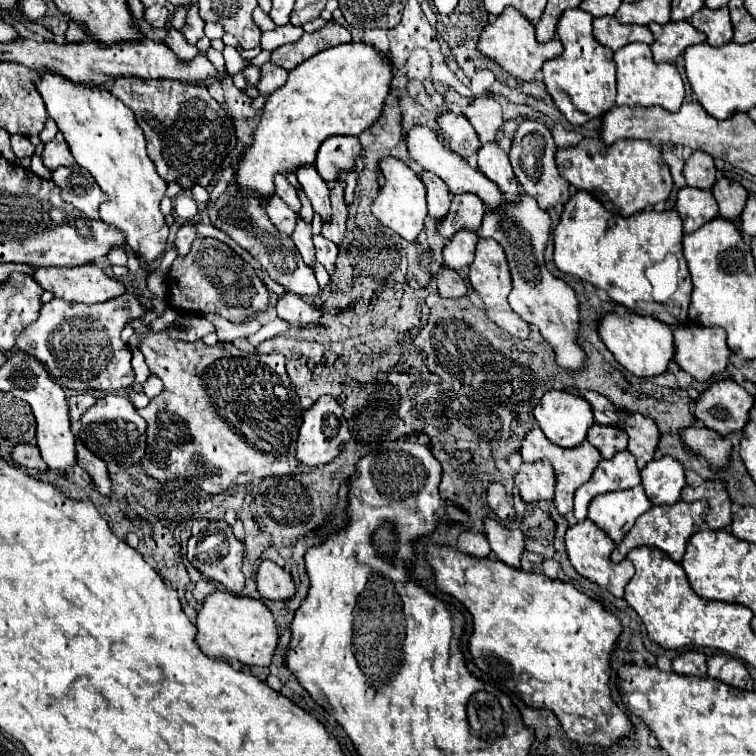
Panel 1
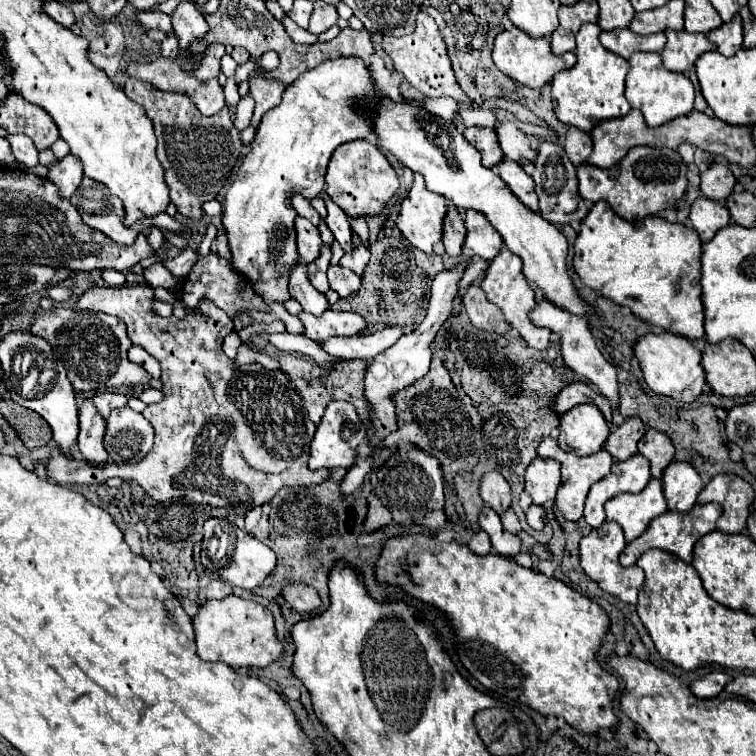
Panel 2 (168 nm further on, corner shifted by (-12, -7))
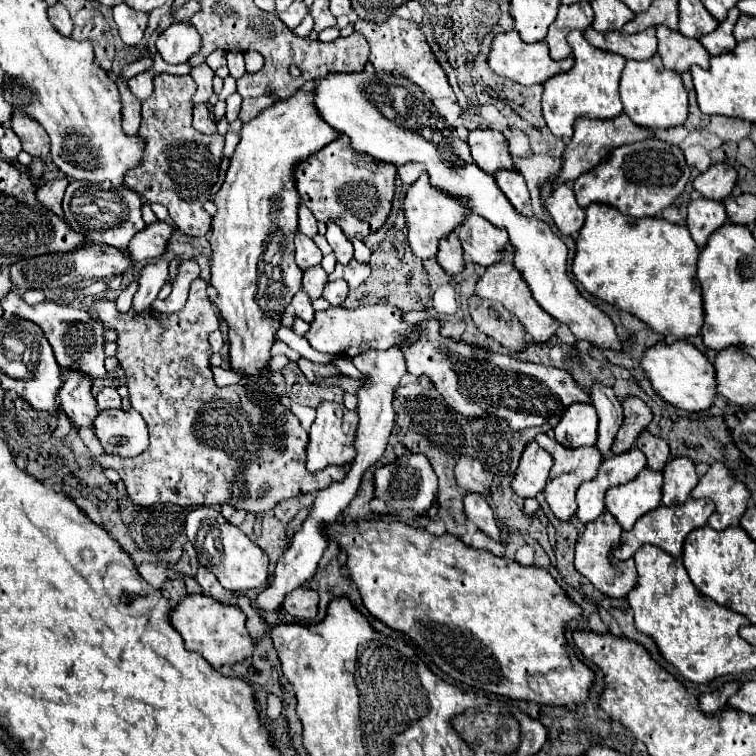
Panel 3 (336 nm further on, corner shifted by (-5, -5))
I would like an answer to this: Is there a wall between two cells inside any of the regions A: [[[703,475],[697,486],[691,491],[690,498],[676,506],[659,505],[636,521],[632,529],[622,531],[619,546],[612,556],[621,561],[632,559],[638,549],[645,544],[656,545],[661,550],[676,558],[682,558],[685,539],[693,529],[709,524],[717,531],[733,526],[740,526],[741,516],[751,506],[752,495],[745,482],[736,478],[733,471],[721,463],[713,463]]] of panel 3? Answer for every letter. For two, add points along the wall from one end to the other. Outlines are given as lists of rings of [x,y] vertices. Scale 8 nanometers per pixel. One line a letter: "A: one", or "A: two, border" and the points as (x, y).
A: two, border (690, 498), (705, 497), (713, 503), (714, 509), (707, 519), (708, 523)

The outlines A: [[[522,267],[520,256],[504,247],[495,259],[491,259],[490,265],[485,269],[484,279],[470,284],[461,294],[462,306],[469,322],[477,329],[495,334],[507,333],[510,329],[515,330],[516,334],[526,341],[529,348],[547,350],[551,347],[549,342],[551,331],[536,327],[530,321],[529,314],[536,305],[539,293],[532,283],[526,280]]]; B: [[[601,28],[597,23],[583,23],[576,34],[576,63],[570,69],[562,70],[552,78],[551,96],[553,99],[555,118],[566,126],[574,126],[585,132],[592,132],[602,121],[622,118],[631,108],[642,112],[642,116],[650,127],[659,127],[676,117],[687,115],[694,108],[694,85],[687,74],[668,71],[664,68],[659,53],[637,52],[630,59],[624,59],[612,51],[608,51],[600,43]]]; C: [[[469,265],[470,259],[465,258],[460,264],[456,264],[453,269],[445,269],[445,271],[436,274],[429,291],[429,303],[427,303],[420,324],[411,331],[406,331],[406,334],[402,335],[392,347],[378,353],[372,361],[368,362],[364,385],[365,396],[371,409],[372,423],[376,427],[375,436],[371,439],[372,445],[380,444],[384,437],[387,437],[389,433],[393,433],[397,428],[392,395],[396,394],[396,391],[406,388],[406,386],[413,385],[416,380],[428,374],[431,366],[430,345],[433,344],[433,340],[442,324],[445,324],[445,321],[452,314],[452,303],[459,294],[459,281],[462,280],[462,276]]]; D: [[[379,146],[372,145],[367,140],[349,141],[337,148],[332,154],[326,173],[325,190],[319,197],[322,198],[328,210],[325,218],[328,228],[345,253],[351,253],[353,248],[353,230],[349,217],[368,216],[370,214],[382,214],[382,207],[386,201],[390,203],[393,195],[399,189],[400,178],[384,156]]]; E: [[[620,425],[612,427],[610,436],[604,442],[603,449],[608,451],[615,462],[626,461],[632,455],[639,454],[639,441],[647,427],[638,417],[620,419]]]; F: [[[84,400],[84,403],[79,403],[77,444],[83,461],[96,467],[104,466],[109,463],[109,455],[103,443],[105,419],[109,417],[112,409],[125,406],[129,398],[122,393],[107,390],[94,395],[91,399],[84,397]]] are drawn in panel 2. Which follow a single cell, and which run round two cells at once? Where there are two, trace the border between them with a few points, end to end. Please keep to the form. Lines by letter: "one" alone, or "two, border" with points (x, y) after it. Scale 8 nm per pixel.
A: two, border (478, 283), (483, 293), (500, 309), (510, 328)
B: two, border (628, 60), (629, 69), (624, 80), (624, 95), (631, 107)
C: one
D: two, border (325, 190), (337, 204), (348, 218)
E: one
F: two, border (90, 399), (90, 402), (104, 420)

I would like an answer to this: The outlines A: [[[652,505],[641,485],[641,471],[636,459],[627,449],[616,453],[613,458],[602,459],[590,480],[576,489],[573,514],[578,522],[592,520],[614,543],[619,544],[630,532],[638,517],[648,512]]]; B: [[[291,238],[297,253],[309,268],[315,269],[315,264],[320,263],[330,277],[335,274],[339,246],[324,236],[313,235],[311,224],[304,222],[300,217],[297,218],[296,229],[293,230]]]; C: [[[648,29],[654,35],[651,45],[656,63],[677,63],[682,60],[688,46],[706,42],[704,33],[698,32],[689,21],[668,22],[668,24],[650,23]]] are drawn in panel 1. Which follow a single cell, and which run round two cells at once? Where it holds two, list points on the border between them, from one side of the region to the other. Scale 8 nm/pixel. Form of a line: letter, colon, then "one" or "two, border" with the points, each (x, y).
A: two, border (640, 485), (612, 490), (595, 496), (586, 508), (587, 518)
B: two, border (313, 235), (314, 257), (317, 262)
C: one

